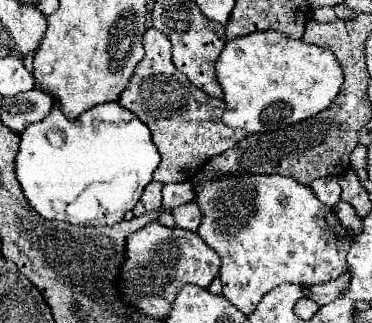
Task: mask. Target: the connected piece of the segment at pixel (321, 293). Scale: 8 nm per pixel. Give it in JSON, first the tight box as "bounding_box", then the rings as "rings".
{"bounding_box":[304,270,350,306],"rings":[[[346,270],[346,272],[340,274],[336,280],[330,280],[330,282],[326,282],[326,284],[304,288],[304,292],[306,292],[308,298],[312,298],[314,302],[318,302],[318,304],[322,306],[322,304],[332,302],[334,298],[346,294],[346,286],[350,286],[350,270]]]}

